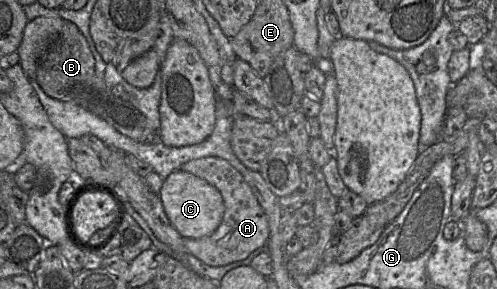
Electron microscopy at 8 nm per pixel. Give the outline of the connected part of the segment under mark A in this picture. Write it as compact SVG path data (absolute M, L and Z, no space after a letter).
M203 157L184 163L181 171L189 172L214 186L224 202L224 214L219 227L209 236L183 238L186 251L209 266L219 267L244 260L267 244L268 218L241 173L229 162L218 157Z

